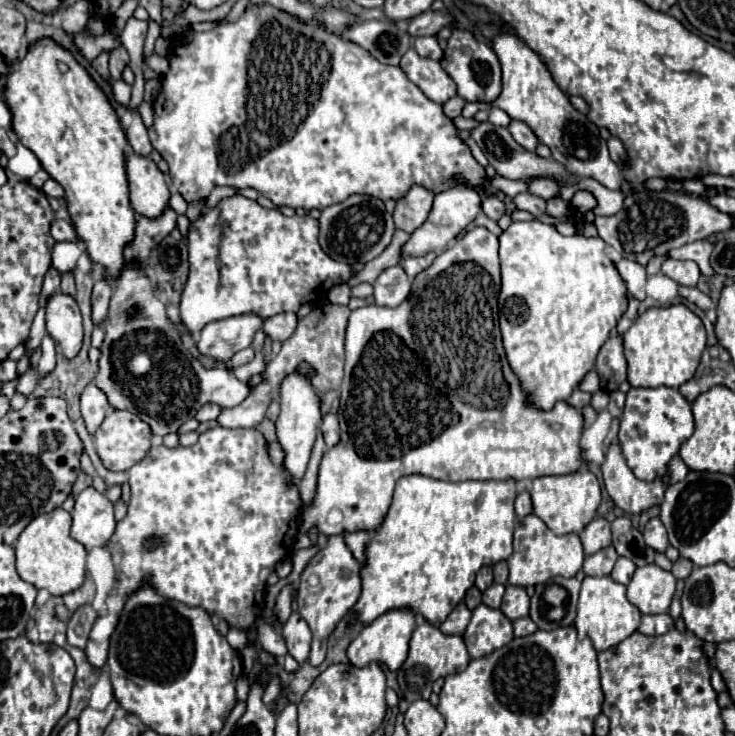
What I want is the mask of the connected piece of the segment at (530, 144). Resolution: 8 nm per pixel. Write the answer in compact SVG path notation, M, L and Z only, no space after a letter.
M511 120L509 124L509 132L513 134L513 138L525 148L525 150L535 150L539 146L539 140L535 136L535 132L525 124L525 122L519 122L519 120Z

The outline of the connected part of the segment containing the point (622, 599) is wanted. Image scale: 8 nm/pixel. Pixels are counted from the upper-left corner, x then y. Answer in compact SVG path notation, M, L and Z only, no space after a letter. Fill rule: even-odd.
M585 576L577 604L575 628L579 636L587 636L591 640L597 652L603 652L629 638L639 628L639 622L641 622L641 612L627 600L623 584L613 582L611 576L603 576L603 578Z

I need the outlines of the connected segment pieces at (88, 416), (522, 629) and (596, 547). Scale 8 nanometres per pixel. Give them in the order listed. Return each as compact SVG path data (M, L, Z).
M89 384L89 388L85 388L85 392L81 394L81 416L83 416L87 432L91 436L103 424L103 420L107 416L107 410L111 410L111 408L105 400L105 394L97 386Z
M521 618L521 620L513 622L513 630L515 630L515 636L521 638L521 636L529 636L529 634L537 632L537 626L533 624L531 618Z
M595 518L593 522L589 522L583 532L579 534L581 544L583 544L583 552L585 556L591 556L607 546L611 546L611 530L609 530L609 522L605 518Z

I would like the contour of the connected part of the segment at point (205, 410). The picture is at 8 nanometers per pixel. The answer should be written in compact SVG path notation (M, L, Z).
M205 404L203 408L201 408L201 412L197 412L197 420L199 422L209 422L209 420L217 420L219 418L219 414L221 414L221 406L217 406L217 404Z

